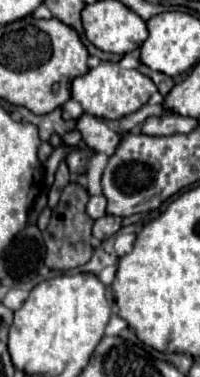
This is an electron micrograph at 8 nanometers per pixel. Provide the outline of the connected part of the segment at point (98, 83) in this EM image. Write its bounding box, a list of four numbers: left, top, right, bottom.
[71,62,157,120]

